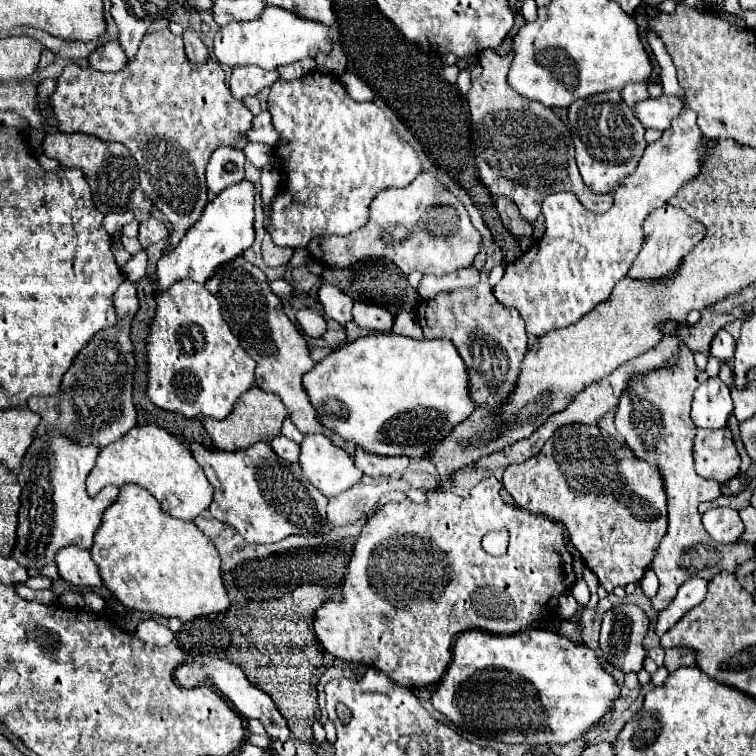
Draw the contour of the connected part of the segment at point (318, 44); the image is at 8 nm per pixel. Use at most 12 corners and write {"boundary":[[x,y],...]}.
{"boundary":[[267,5],[215,35],[221,65],[277,69],[329,53],[337,29]]}

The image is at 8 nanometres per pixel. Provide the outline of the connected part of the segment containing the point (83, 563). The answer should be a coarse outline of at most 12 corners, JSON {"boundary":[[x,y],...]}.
{"boundary":[[65,547],[55,557],[59,575],[75,587],[101,587],[87,549]]}

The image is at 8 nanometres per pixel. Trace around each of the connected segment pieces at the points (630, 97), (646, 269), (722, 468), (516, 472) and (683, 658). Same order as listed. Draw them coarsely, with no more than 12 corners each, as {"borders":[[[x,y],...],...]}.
{"borders":[[[629,83],[621,97],[629,107],[649,97],[647,83]],[[663,205],[643,223],[629,277],[669,275],[703,239],[701,223]],[[729,427],[697,429],[699,475],[725,483],[741,457]],[[599,425],[505,469],[607,591],[667,531],[659,471]],[[671,647],[665,651],[669,671],[695,665],[695,651],[689,647]]]}

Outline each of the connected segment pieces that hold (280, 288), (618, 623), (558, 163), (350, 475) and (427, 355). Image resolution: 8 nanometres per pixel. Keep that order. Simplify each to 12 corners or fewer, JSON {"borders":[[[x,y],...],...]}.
{"borders":[[[285,279],[271,283],[271,291],[279,299],[289,299],[293,287]],[[639,605],[609,609],[603,657],[625,673],[643,669],[651,621]],[[513,51],[481,53],[467,93],[473,151],[493,197],[533,223],[569,191],[595,213],[571,133],[507,83]],[[307,435],[299,465],[325,497],[361,479],[353,459],[327,435]],[[375,333],[303,375],[319,423],[427,457],[475,405],[449,339]]]}

